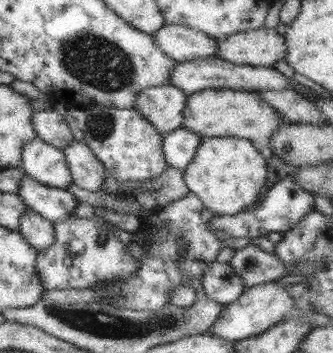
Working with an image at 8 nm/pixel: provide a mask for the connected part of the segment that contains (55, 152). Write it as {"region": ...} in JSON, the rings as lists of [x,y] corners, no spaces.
{"region":[[[40,138],[24,146],[20,167],[28,177],[48,186],[64,189],[73,183],[64,151]]]}

